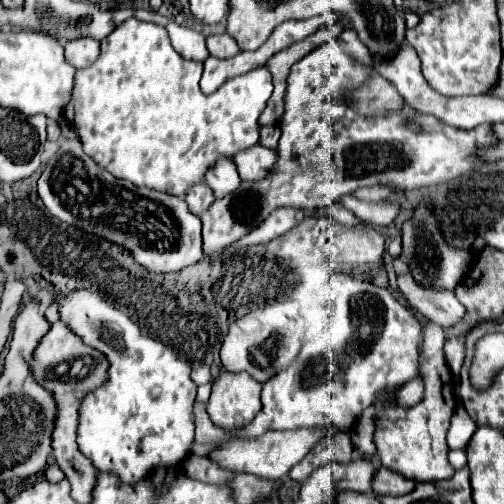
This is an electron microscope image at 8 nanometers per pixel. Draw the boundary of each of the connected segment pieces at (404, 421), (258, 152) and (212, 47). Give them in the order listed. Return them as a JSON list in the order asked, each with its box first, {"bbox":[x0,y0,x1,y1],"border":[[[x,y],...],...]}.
[{"bbox":[375,324,457,482],"border":[[[429,324],[423,328],[423,352],[421,352],[421,378],[425,382],[425,396],[423,400],[407,410],[391,406],[387,400],[395,394],[393,390],[385,392],[383,396],[377,398],[375,406],[383,406],[381,420],[377,422],[377,432],[375,432],[375,444],[377,444],[377,456],[381,464],[409,480],[421,482],[441,482],[449,480],[455,470],[447,460],[449,454],[449,444],[447,444],[447,432],[451,424],[451,416],[457,406],[455,390],[453,390],[453,376],[451,370],[447,368],[443,360],[443,344],[445,336],[443,330],[437,324]]]},{"bbox":[233,146,277,180],"border":[[[251,146],[239,152],[233,162],[237,164],[241,180],[265,180],[265,176],[273,172],[273,164],[277,164],[277,150],[265,146]]]},{"bbox":[207,34,239,58],"border":[[[215,34],[207,38],[207,50],[211,56],[215,58],[231,58],[235,54],[239,54],[239,46],[237,42],[229,36],[229,34]]]}]

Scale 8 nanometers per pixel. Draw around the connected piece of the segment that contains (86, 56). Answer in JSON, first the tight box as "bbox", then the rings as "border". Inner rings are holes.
{"bbox":[65,36,99,68],"border":[[[89,36],[75,38],[75,40],[65,44],[65,58],[75,68],[91,66],[97,60],[97,56],[99,56],[99,42],[89,38]]]}

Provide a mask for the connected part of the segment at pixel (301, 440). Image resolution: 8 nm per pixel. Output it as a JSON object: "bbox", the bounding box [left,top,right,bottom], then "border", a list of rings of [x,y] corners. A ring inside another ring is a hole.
{"bbox":[207,430,335,480],"border":[[[283,430],[283,432],[265,432],[261,438],[253,440],[231,440],[229,444],[223,444],[219,448],[213,448],[207,456],[221,468],[231,468],[235,472],[249,472],[259,478],[267,480],[279,480],[283,478],[323,436],[329,436],[335,430]]]}

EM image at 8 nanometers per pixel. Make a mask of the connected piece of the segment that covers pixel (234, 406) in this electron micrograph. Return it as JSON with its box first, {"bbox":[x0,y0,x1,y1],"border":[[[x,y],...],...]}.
{"bbox":[207,372,261,428],"border":[[[221,372],[213,378],[207,412],[221,428],[241,428],[261,410],[261,384],[247,372]]]}

